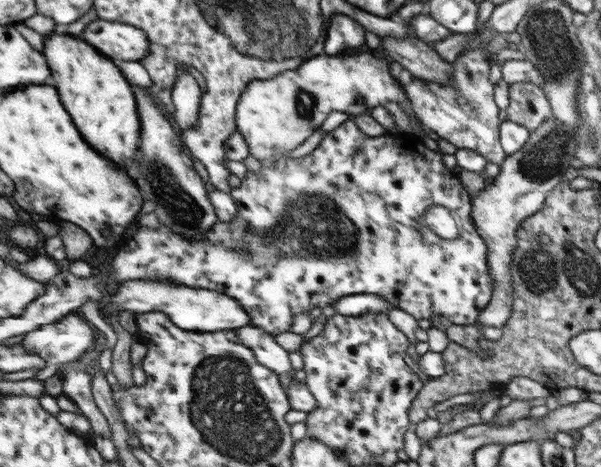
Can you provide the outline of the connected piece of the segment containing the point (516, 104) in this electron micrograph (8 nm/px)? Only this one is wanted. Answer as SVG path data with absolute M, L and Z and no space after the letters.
M518 82L509 86L509 105L506 108L508 121L515 122L529 132L543 126L553 116L553 108L547 93L539 85Z

